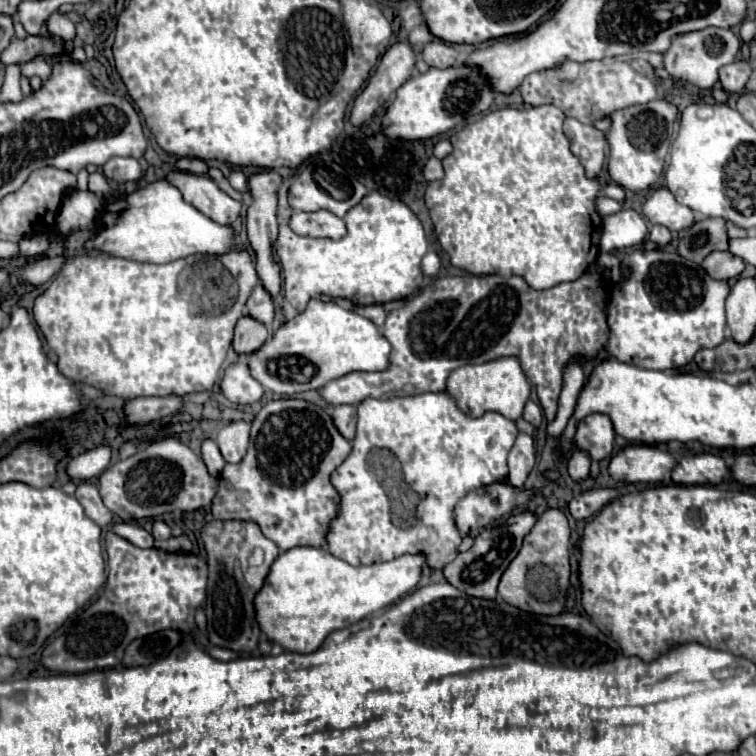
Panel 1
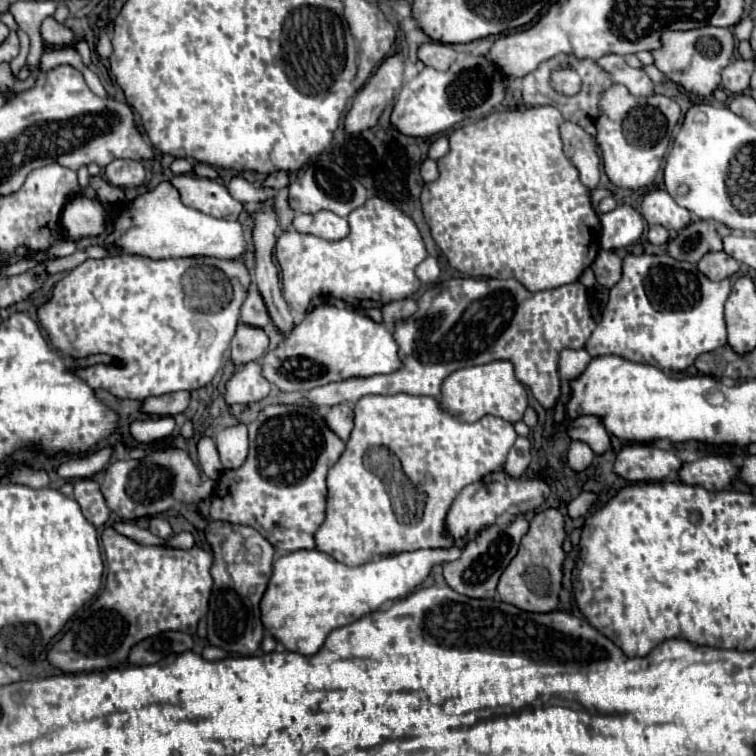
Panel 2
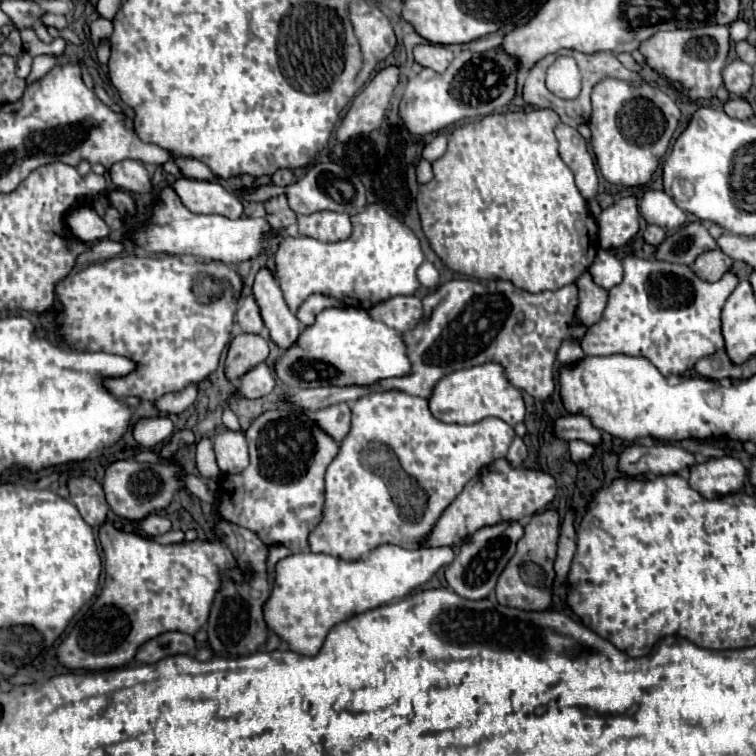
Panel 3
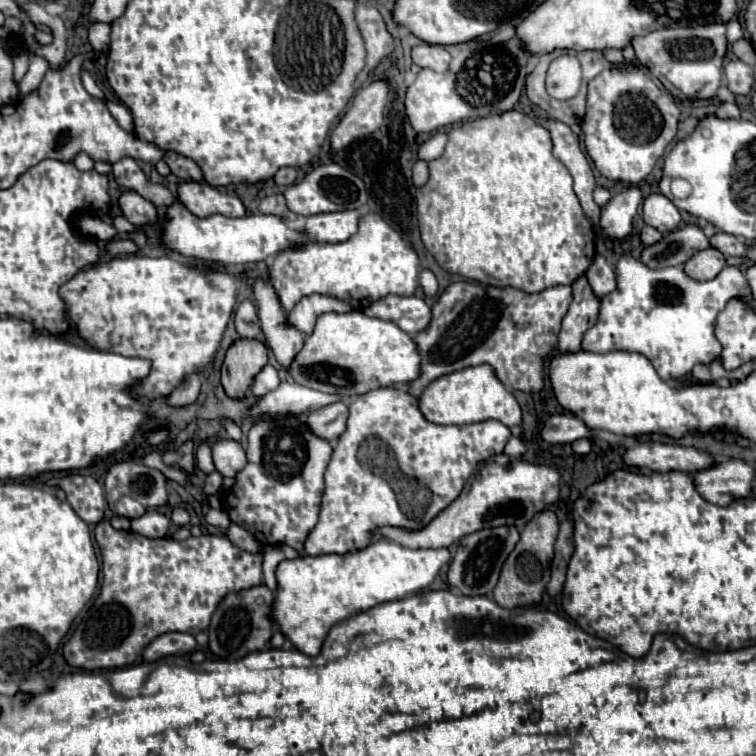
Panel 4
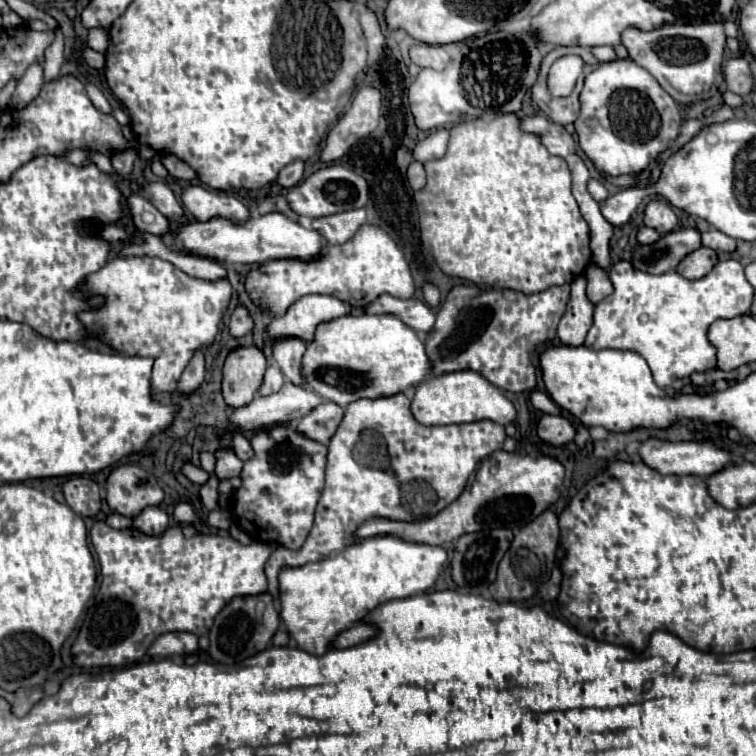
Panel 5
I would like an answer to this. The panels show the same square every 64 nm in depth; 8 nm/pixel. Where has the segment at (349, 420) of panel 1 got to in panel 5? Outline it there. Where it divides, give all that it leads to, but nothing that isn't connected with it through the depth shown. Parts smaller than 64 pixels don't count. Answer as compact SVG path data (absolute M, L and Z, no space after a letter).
M326 402L326 404L316 406L310 414L306 414L300 420L296 430L310 440L328 444L328 440L336 432L336 426L340 424L342 416L344 416L344 410L340 406L336 406L334 402Z

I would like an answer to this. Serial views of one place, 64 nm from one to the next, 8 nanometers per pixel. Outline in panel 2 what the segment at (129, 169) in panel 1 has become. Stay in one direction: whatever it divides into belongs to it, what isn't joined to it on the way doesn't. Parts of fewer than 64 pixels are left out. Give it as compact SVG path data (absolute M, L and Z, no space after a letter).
M116 160L106 166L106 178L118 188L140 188L146 180L146 170L138 160Z

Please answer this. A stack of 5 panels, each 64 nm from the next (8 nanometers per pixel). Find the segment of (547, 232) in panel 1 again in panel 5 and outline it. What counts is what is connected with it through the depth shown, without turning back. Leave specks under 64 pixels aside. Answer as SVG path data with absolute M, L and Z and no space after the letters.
M502 114L490 122L484 120L466 120L460 122L456 126L450 128L450 146L444 158L440 160L432 160L424 164L426 176L428 176L428 184L418 190L414 194L414 202L420 214L420 232L422 232L422 242L428 246L428 250L432 252L436 264L440 266L440 270L448 276L454 278L464 278L470 280L478 286L492 286L496 290L516 290L516 292L524 292L524 294L536 294L536 292L544 292L552 286L562 286L566 282L570 282L576 274L582 274L588 266L590 260L590 248L588 248L588 240L590 240L590 232L588 232L588 224L584 222L584 218L580 216L578 204L570 192L572 186L572 176L568 170L568 164L564 162L564 158L552 156L548 154L548 150L540 144L540 140L534 134L524 134L518 128L518 116L516 114Z

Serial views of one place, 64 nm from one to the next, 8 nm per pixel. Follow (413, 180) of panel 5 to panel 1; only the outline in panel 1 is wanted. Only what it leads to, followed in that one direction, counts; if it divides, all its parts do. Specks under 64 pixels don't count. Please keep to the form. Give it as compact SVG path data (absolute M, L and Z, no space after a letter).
M432 156L432 158L426 162L426 166L424 166L424 178L426 178L426 180L440 180L442 176L444 176L442 164L440 164L438 158Z

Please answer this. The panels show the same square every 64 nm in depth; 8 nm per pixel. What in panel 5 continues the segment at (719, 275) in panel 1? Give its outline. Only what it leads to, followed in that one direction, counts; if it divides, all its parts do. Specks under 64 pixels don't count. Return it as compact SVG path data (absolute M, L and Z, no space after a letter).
M698 248L690 254L686 254L678 266L676 266L676 272L680 272L684 278L688 280L694 280L694 278L702 278L704 274L708 274L708 270L712 270L712 266L716 264L718 256L714 250L710 248Z

